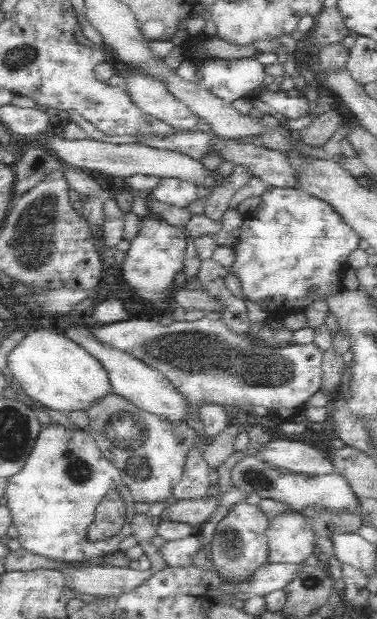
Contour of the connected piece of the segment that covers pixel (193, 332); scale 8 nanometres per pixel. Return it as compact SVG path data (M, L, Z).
M208 312L199 319L199 321L187 322L183 321L172 321L170 325L162 325L158 322L157 318L152 319L141 319L132 317L130 320L125 320L117 323L102 324L102 325L93 325L92 333L97 338L97 341L109 345L119 351L125 352L126 354L132 355L133 357L140 359L144 364L148 364L149 367L159 370L184 396L185 399L189 402L192 411L197 413L203 403L217 403L217 405L239 405L239 407L245 407L247 409L251 407L257 407L257 405L263 405L263 407L270 408L273 413L271 416L274 416L278 419L289 419L293 415L303 412L303 403L311 397L314 393L319 391L321 387L321 370L320 365L322 363L323 352L315 346L313 343L308 343L307 345L299 345L291 343L285 347L273 347L270 344L262 344L254 341L249 336L247 337L238 337L234 335L230 329L226 327L221 318L215 314L215 312Z

